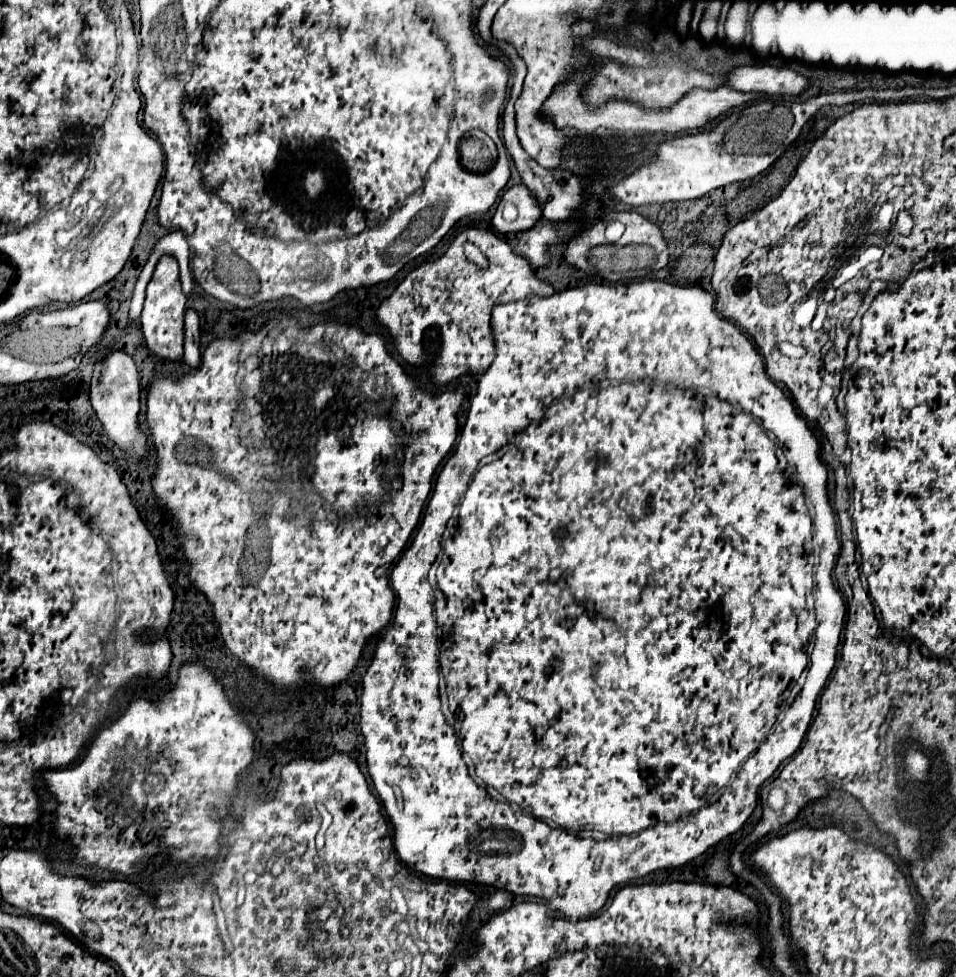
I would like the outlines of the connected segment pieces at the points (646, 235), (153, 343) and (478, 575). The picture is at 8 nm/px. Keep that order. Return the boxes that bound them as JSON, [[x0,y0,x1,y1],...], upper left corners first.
[[609,213,669,269],[141,257,187,361],[360,279,845,919]]

